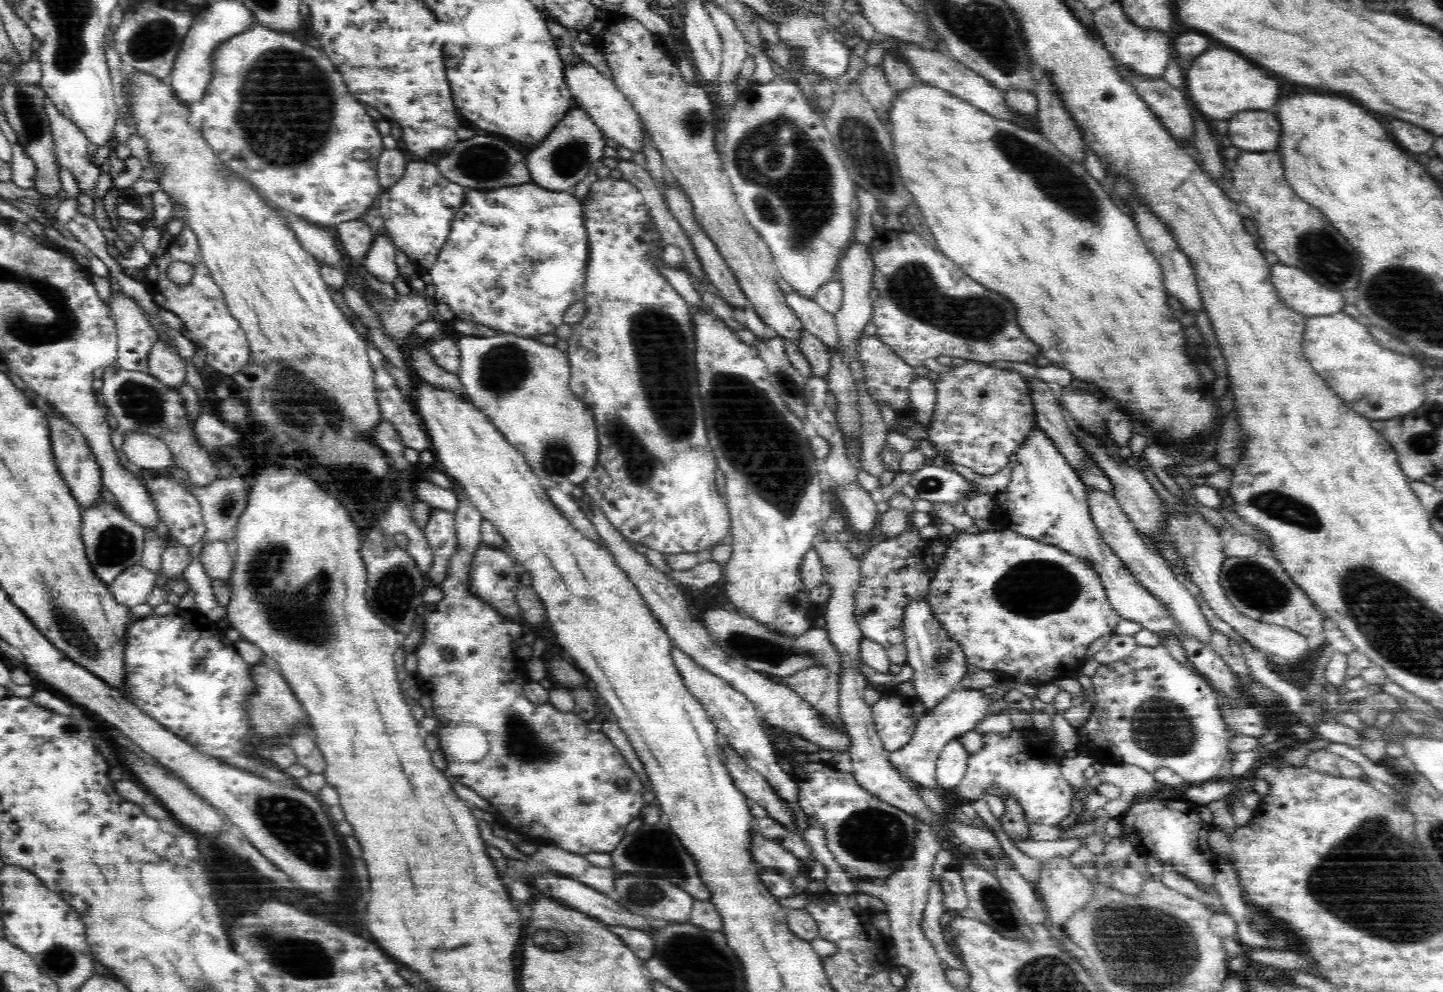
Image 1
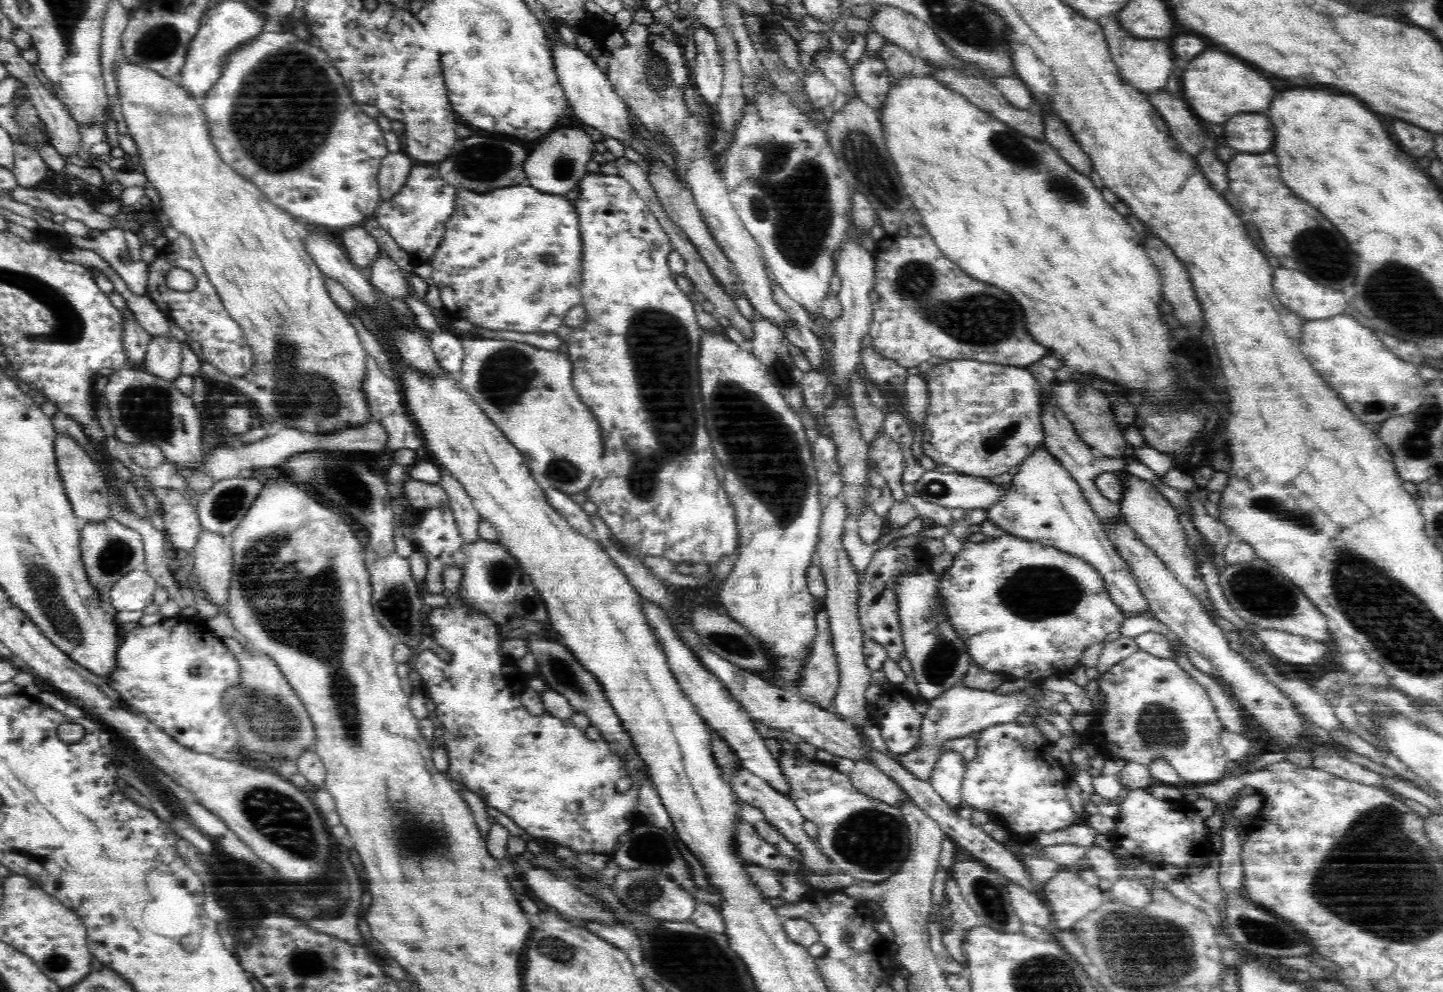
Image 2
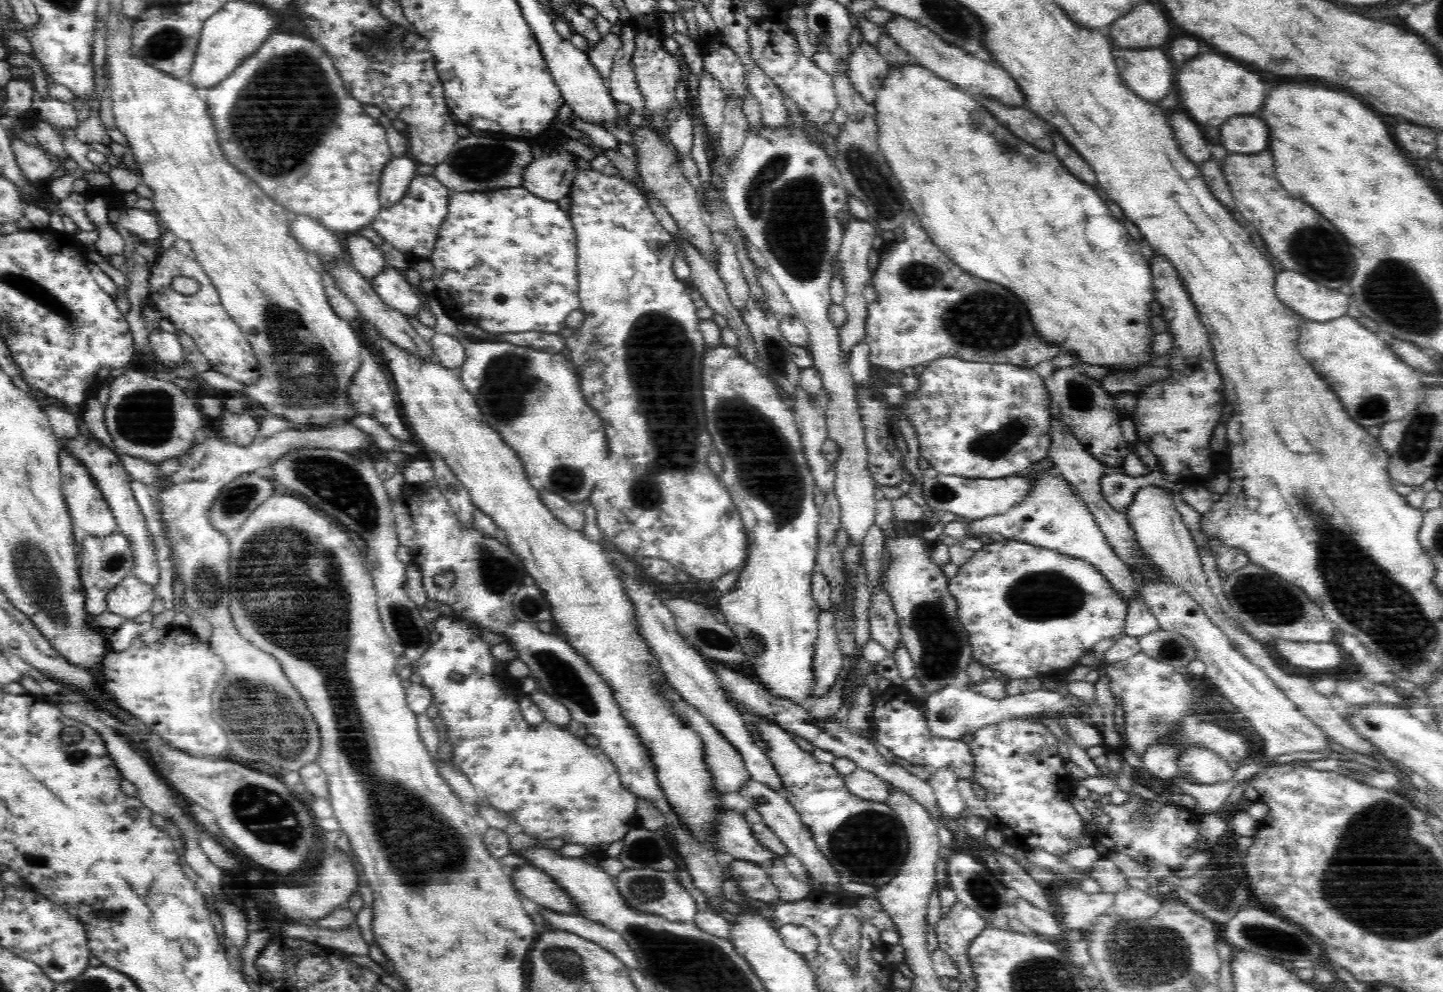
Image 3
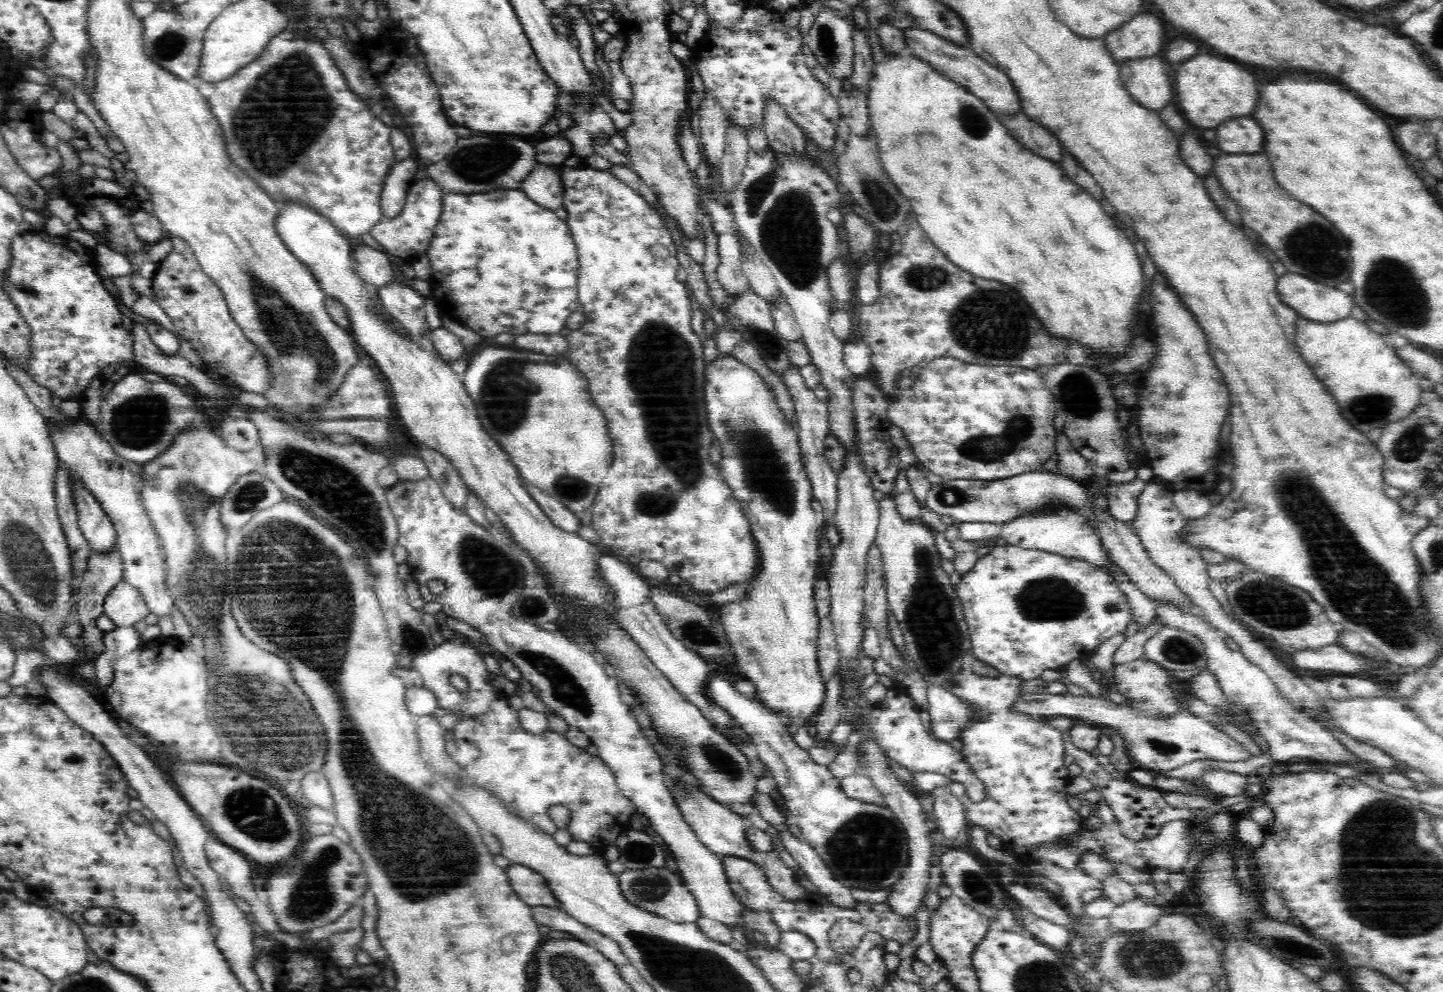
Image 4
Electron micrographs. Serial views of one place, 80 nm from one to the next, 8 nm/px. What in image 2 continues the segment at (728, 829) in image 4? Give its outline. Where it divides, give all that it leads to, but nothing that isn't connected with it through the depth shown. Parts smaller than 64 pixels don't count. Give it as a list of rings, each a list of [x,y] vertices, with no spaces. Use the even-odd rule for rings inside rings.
[[[746,821],[735,828],[735,840],[738,840],[740,858],[748,864],[759,865],[770,870],[790,866],[786,854],[780,853],[775,845],[764,840],[753,825]]]

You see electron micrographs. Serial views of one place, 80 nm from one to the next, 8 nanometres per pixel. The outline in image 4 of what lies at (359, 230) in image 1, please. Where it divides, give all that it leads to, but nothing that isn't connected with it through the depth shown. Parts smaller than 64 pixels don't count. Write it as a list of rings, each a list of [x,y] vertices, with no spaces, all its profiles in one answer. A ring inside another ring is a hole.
[[[369,245],[353,248],[354,270],[357,275],[371,288],[380,290],[394,276],[391,257]]]

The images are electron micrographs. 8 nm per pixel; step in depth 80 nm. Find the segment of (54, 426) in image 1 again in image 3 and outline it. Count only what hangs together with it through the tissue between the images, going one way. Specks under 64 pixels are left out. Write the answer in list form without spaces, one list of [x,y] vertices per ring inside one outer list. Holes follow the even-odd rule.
[[[60,447],[60,472],[63,480],[63,495],[72,518],[76,521],[76,526],[82,535],[96,533],[96,535],[107,535],[117,529],[117,522],[108,507],[108,503],[103,499],[102,493],[95,485],[91,474],[77,458],[74,458],[63,448]]]

